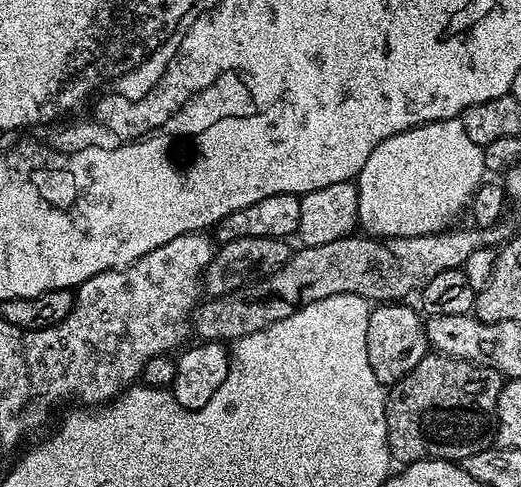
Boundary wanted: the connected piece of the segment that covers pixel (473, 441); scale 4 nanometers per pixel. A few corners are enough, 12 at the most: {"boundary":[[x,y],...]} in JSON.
{"boundary":[[428,352],[387,389],[396,462],[495,445],[505,378]]}

